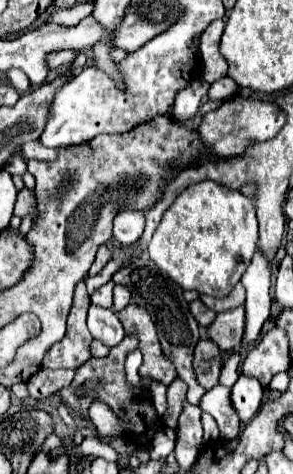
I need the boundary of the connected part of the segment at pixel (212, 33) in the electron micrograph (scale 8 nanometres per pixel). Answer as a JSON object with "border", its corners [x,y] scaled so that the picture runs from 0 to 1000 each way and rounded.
{"border":[[[737,40],[693,68],[683,91],[679,158],[706,175],[727,175],[775,158],[775,129],[747,112],[747,86],[761,74],[768,51],[758,40]]]}

